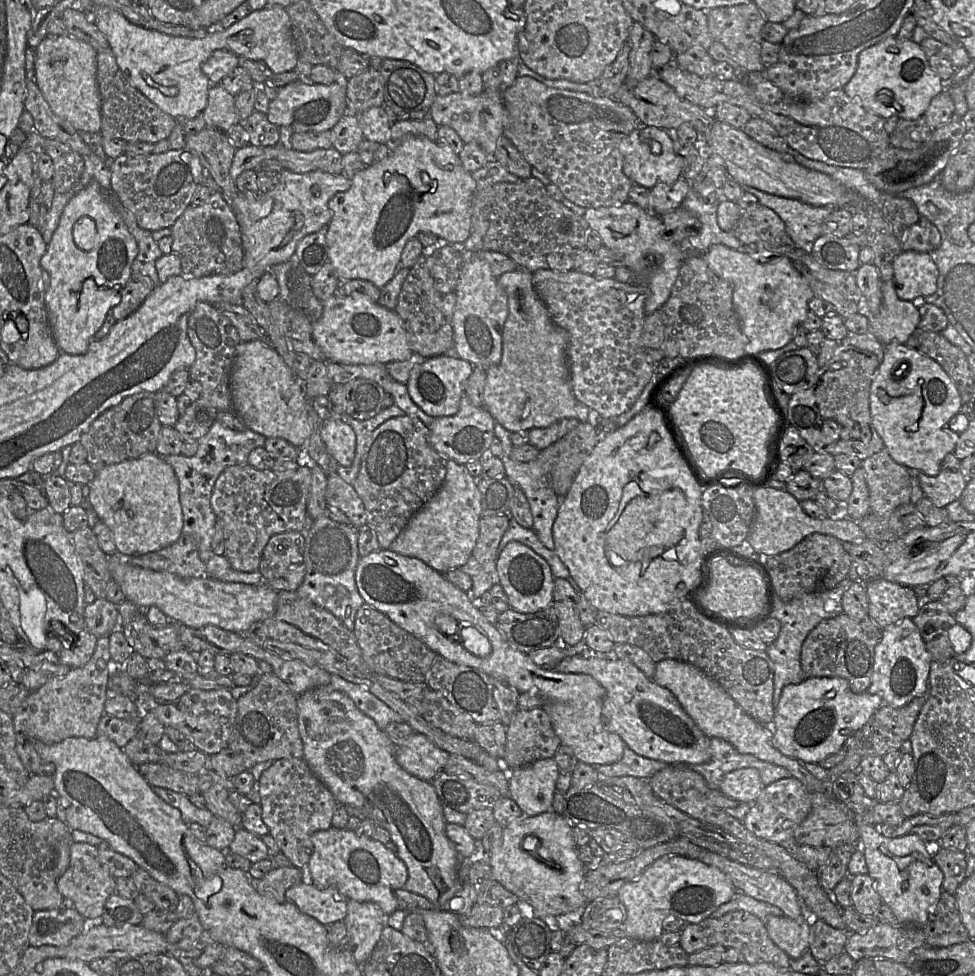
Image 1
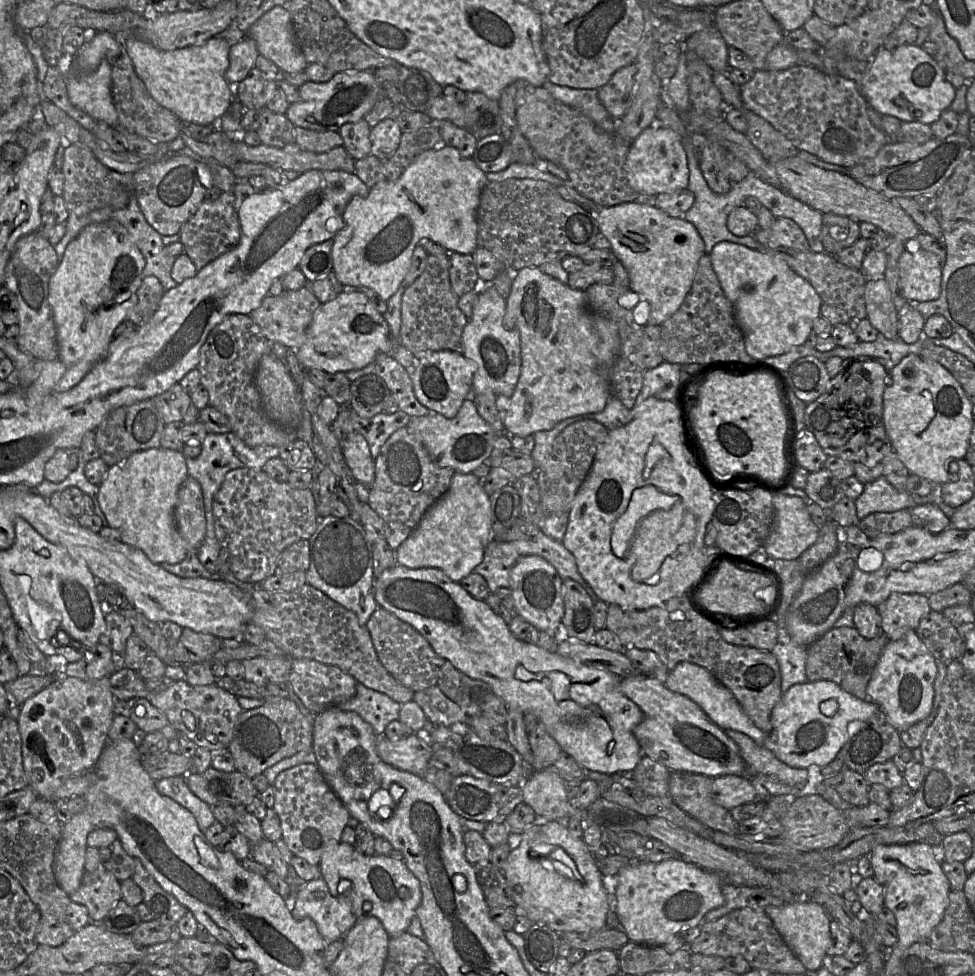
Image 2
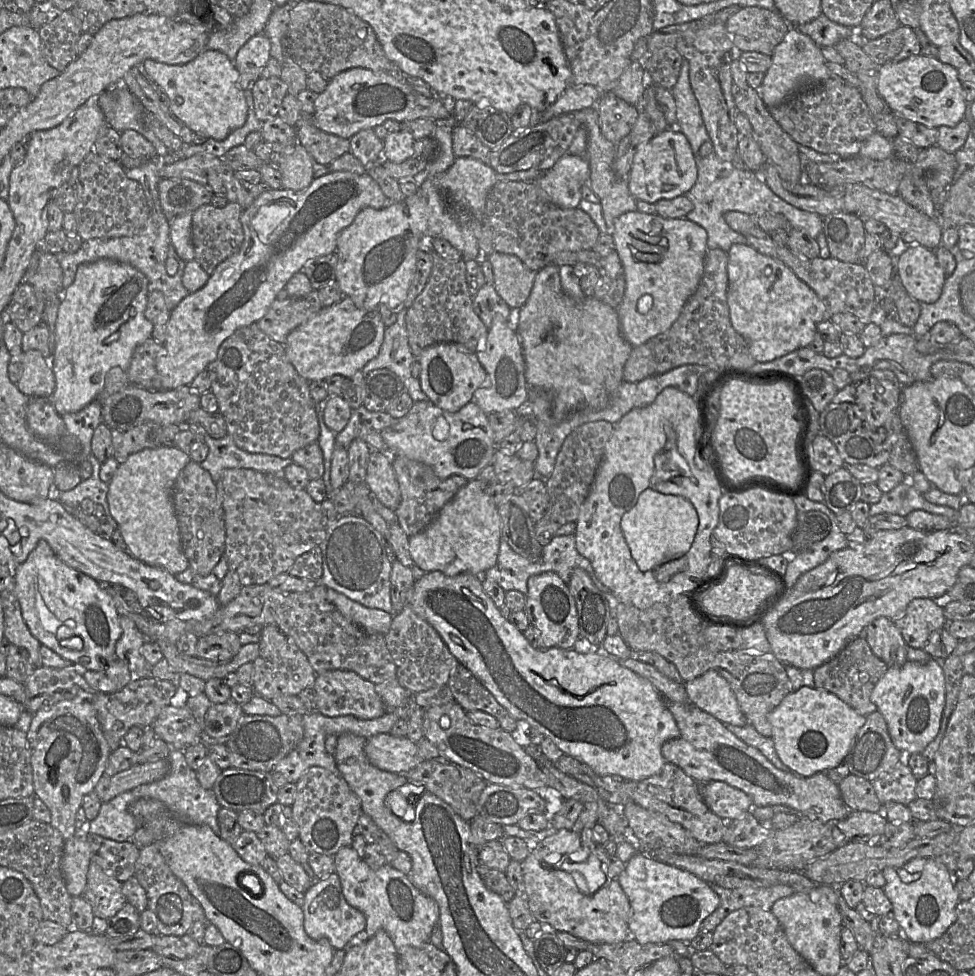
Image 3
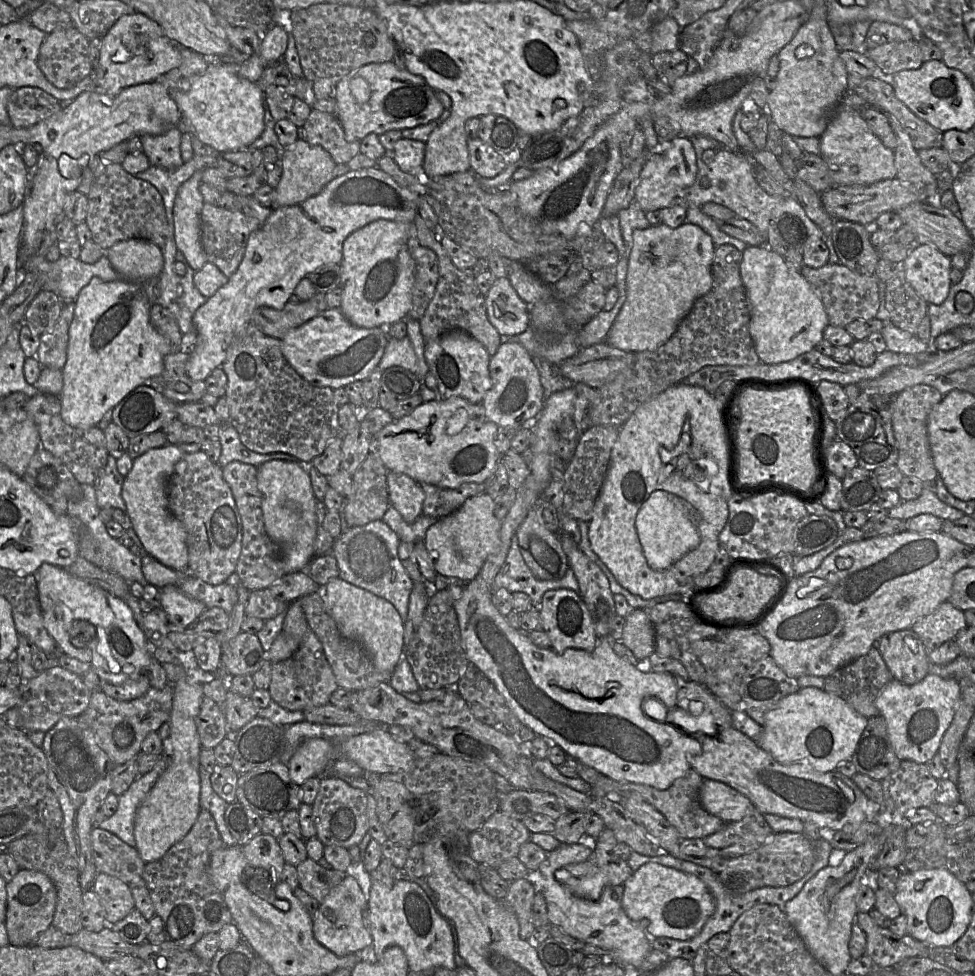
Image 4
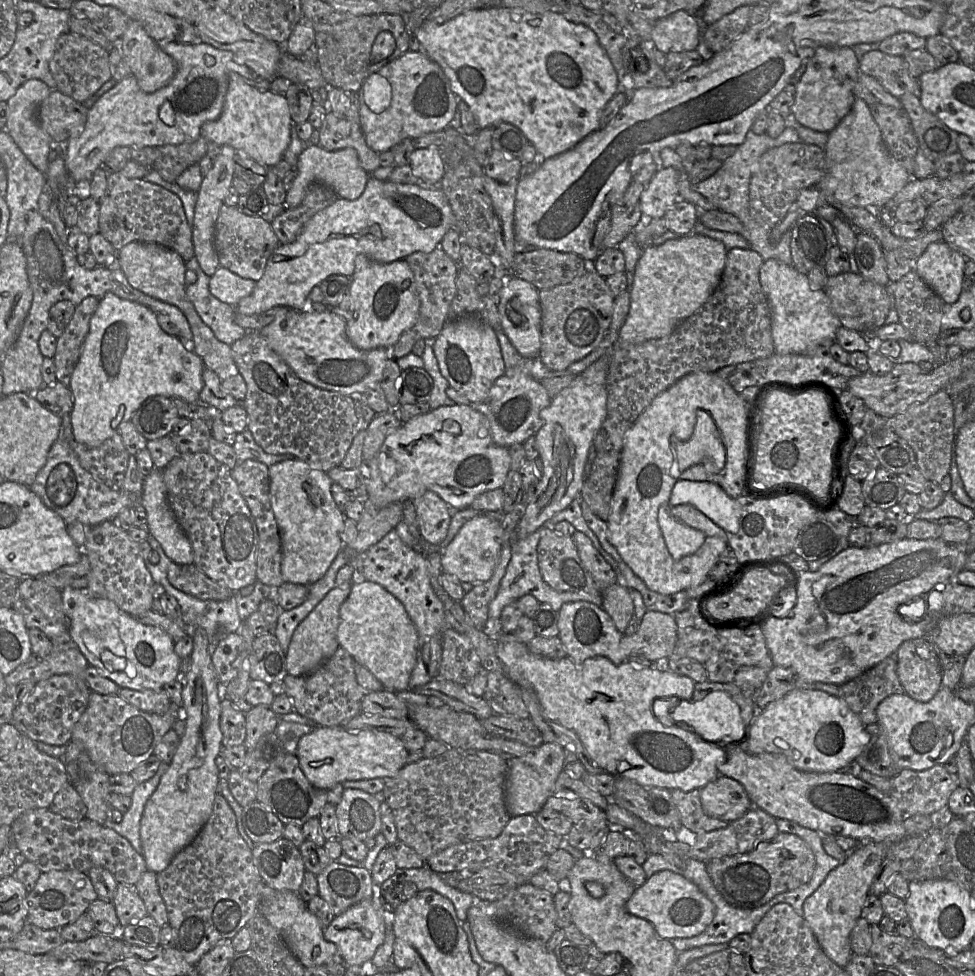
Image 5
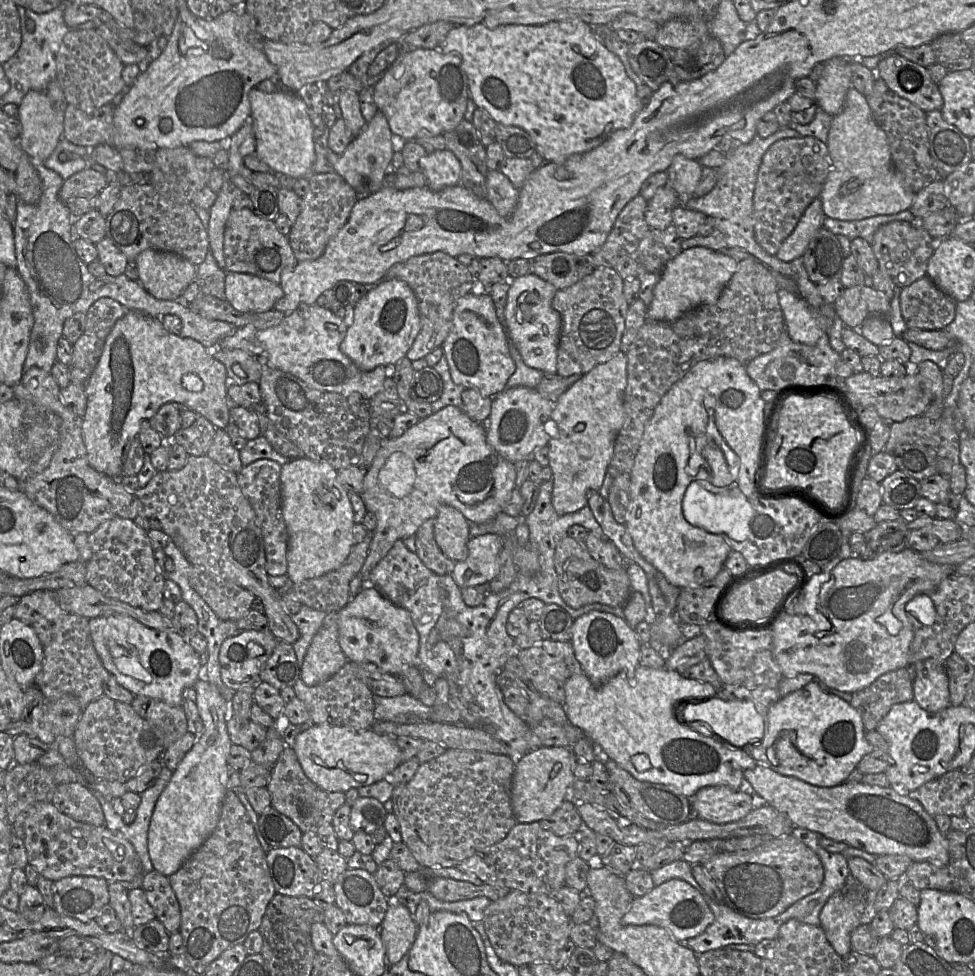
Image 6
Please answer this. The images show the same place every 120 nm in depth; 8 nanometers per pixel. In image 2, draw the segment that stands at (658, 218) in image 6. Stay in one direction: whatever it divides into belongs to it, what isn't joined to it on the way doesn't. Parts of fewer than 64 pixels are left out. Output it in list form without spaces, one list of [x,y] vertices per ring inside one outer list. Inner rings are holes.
[[[646,127],[634,141],[627,144],[627,147],[624,171],[630,187],[636,193],[656,196],[661,193],[674,192],[688,187],[689,168],[687,154],[681,139],[673,130],[663,127]]]

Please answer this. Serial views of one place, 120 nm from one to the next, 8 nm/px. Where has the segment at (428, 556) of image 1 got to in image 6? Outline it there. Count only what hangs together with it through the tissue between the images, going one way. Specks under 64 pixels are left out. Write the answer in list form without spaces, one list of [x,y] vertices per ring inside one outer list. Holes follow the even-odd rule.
[[[487,533],[471,537],[467,542],[467,558],[463,561],[456,562],[451,574],[457,585],[460,588],[464,588],[489,584],[499,573],[502,547],[503,537],[497,534]]]

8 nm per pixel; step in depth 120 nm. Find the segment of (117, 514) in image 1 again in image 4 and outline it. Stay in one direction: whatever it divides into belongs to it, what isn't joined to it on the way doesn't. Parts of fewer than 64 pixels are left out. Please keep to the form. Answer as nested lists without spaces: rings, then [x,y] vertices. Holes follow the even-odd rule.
[[[171,444],[149,450],[133,459],[132,468],[124,477],[122,486],[125,512],[146,553],[177,571],[189,571],[187,532],[168,507],[167,482],[175,464],[184,455],[176,445]]]

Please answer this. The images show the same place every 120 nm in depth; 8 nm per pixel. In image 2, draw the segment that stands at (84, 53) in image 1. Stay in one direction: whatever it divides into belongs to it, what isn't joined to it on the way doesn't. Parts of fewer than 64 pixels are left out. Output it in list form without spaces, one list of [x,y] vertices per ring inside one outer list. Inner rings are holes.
[[[64,54],[56,66],[65,75],[70,102],[97,122],[117,126],[118,114],[111,91],[111,62],[103,60],[96,70],[77,73],[73,71],[74,57]]]

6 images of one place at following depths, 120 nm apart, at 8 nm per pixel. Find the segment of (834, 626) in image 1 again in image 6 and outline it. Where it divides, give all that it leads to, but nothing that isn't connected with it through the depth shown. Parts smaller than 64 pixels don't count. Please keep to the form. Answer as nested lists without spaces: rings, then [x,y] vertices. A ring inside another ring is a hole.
[[[908,666],[887,672],[869,686],[852,693],[850,705],[860,713],[865,731],[871,731],[894,704],[913,698],[913,671]]]

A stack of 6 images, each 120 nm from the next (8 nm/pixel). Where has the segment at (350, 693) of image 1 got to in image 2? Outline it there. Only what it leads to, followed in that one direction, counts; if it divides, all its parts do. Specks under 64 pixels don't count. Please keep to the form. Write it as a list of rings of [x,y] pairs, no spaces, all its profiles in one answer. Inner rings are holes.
[[[357,683],[355,695],[337,706],[342,711],[357,713],[369,723],[376,736],[383,737],[386,726],[399,720],[401,705],[387,695]]]

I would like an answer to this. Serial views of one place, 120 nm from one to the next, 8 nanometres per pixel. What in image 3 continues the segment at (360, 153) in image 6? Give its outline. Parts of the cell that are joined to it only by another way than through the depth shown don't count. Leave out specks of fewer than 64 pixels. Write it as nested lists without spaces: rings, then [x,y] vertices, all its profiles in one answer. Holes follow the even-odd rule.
[[[299,143],[289,152],[278,155],[279,157],[277,158],[277,166],[282,174],[281,185],[284,189],[291,189],[295,191],[304,190],[311,184],[311,182],[315,178],[316,166],[327,166],[316,164],[307,150]]]

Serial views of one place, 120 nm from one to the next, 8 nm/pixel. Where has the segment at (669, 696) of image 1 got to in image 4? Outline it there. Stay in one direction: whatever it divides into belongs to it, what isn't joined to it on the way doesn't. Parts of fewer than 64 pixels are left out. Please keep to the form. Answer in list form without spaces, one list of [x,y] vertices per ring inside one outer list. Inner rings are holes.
[[[732,726],[721,727],[716,736],[696,739],[701,743],[702,752],[690,758],[691,768],[703,779],[721,781],[742,793],[762,814],[799,819],[803,823],[811,823],[818,828],[829,829],[833,832],[841,830],[846,824],[859,825],[866,821],[877,820],[878,806],[864,795],[851,778],[837,771],[818,772],[807,762],[781,764],[763,750],[756,741]]]

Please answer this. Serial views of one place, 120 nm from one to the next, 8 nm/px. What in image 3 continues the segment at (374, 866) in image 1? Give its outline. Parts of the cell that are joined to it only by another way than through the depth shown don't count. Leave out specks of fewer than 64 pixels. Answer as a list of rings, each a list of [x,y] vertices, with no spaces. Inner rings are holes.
[[[351,846],[340,848],[334,855],[334,862],[347,903],[362,912],[366,919],[365,929],[351,939],[345,951],[368,940],[380,929],[389,934],[397,950],[404,946],[420,947],[430,942],[432,931],[438,925],[438,906],[407,875],[391,864],[379,869],[370,868]]]

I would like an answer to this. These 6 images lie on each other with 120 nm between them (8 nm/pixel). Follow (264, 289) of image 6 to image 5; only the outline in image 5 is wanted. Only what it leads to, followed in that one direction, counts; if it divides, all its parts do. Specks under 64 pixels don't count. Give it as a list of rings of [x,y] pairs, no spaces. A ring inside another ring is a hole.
[[[220,265],[210,276],[209,290],[220,301],[235,307],[252,293],[255,285],[256,281],[242,278]]]

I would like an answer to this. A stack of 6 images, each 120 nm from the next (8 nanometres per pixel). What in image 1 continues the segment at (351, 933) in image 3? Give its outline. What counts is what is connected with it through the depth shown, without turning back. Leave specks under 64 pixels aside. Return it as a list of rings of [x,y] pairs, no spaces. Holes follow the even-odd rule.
[[[301,882],[286,891],[286,901],[326,927],[347,915],[348,899],[335,887],[319,889],[314,883]]]

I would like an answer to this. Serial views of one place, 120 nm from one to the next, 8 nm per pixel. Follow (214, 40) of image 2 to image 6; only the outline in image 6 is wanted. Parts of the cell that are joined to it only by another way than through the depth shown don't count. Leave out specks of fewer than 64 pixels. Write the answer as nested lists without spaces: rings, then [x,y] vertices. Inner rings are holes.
[[[282,87],[275,93],[254,88],[249,94],[251,119],[256,139],[255,155],[272,169],[294,179],[313,174],[316,160],[314,126],[307,105],[296,94]]]

